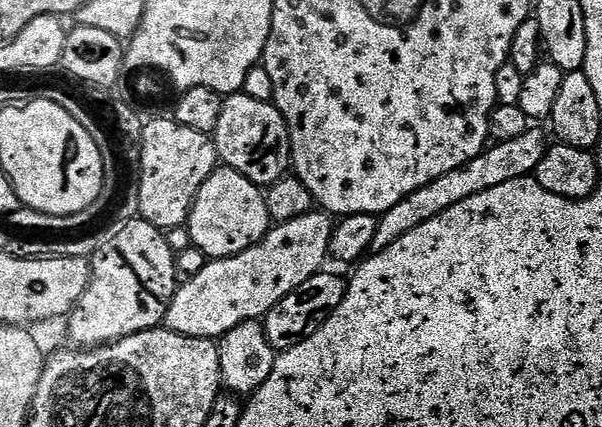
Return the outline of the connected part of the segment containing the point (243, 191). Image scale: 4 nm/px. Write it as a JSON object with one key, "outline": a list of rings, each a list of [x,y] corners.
{"outline":[[[219,165],[204,180],[190,210],[188,228],[194,231],[195,247],[205,252],[207,259],[230,258],[244,252],[270,233],[272,219],[263,187],[253,178],[235,170],[233,166]]]}

